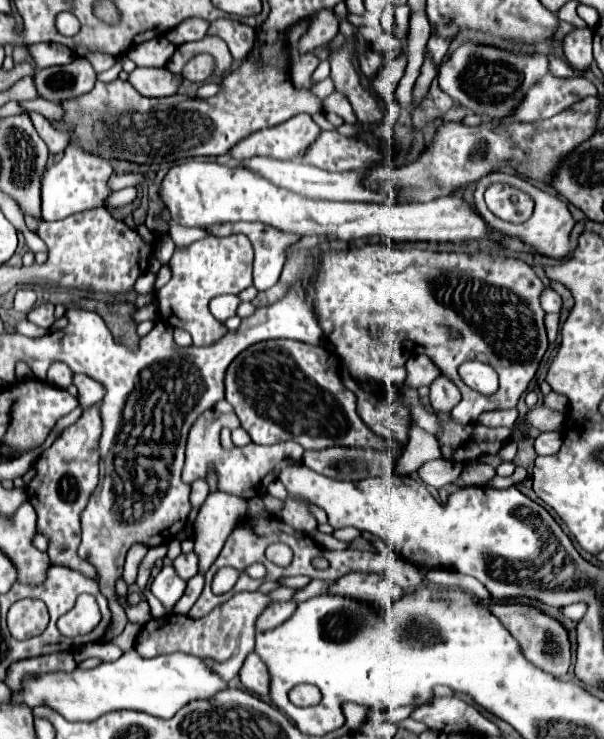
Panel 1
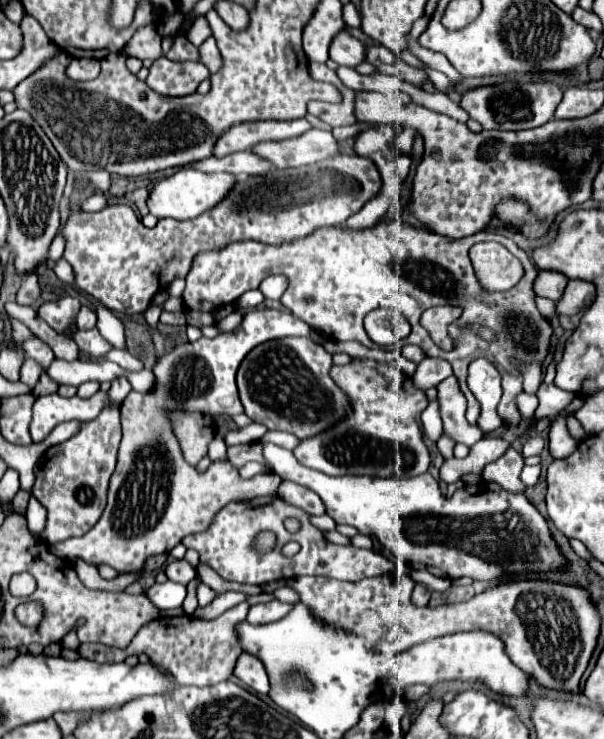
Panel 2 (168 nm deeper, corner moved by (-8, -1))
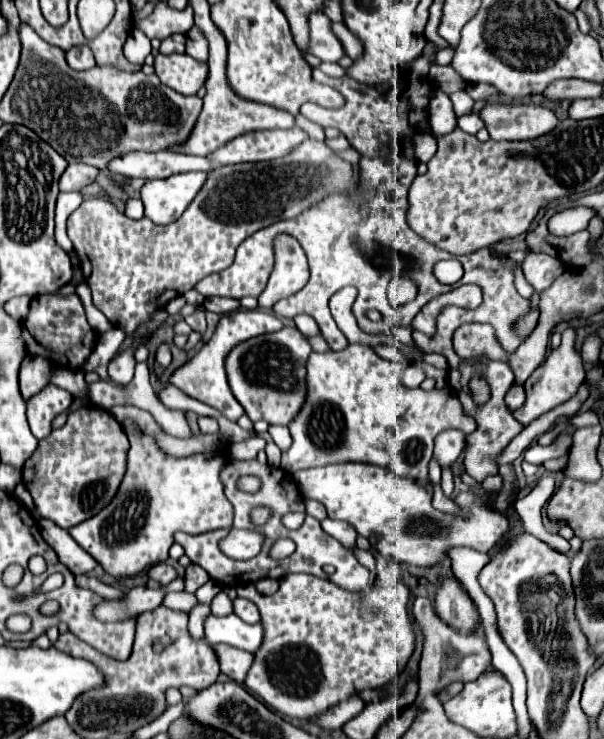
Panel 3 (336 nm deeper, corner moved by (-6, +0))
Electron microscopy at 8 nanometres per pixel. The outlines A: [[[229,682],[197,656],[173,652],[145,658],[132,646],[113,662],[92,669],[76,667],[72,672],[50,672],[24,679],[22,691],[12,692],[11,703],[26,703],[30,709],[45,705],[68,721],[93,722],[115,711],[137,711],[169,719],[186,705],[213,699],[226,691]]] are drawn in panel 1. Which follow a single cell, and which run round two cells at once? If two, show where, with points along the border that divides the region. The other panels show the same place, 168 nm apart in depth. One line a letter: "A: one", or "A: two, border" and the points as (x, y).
A: one

